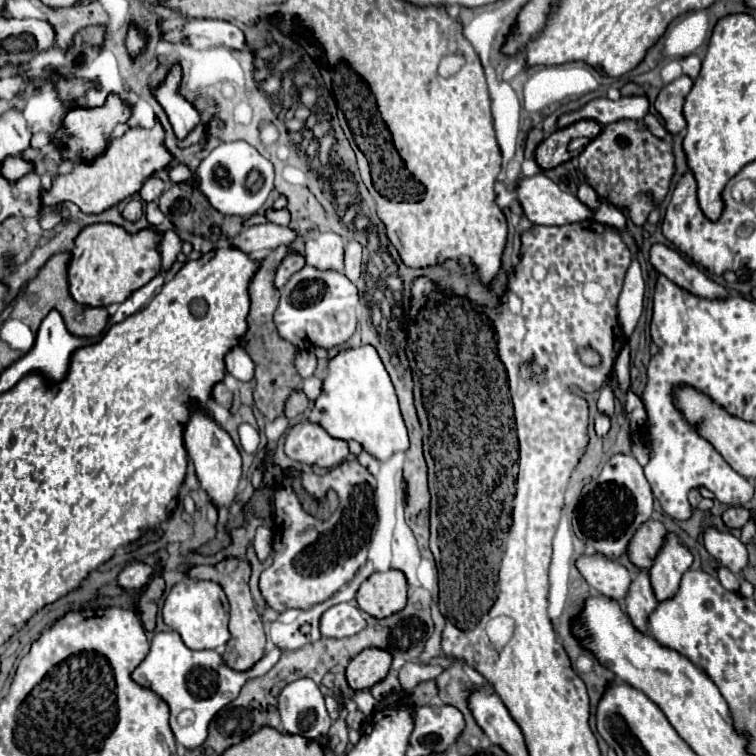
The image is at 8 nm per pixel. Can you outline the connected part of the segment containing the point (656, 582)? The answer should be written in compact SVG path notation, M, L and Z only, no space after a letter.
M668 533L662 551L658 553L654 565L650 567L650 583L658 603L672 599L676 595L680 579L690 569L690 565L692 565L690 551L680 543L678 535Z

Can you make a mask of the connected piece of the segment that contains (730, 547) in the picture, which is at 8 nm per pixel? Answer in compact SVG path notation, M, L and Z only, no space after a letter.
M710 527L704 533L704 547L734 575L740 575L740 571L748 565L748 551L732 533L718 533L714 527Z

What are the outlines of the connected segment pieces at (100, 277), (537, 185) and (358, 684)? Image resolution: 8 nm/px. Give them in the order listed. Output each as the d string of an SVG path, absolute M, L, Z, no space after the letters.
M94 223L84 227L76 237L72 263L68 267L72 297L80 305L90 307L126 301L132 291L144 287L154 275L160 273L160 241L162 235L154 229L128 233L124 227L114 223Z
M542 173L522 179L518 199L526 217L536 225L566 225L594 217L594 211L576 195L562 191Z
M378 647L364 649L346 667L346 679L350 689L354 691L370 689L374 683L386 677L390 665L392 665L392 655L386 649L378 649Z

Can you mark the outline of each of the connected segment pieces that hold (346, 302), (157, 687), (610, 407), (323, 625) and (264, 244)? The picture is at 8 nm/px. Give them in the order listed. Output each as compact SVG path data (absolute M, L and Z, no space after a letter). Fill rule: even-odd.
M306 265L304 269L294 273L288 279L288 283L284 285L280 305L274 313L274 323L276 323L278 333L282 335L282 339L294 343L300 351L306 351L306 349L312 349L312 347L314 349L322 347L322 349L328 351L332 347L338 347L338 345L346 343L354 335L356 307L358 307L358 291L356 291L356 285L346 275L342 275L338 271L318 271L310 265Z
M162 631L156 633L152 639L152 647L150 653L146 655L146 659L136 667L136 671L132 673L132 679L148 689L152 689L154 693L158 693L170 707L170 727L176 735L176 741L180 745L184 745L186 749L196 749L204 743L206 733L208 733L208 723L210 719L230 701L234 701L242 689L242 685L256 675L264 675L270 669L270 661L274 659L262 659L254 669L240 673L230 669L222 657L212 651L212 649L204 649L204 651L194 651L188 649L182 641L182 637L176 631ZM182 711L192 711L194 713L194 721L188 725L182 725L178 721L178 715Z
M604 385L604 387L600 389L598 409L600 409L600 411L606 411L608 415L612 415L612 411L614 411L614 393L612 393L612 387L610 387L610 385Z
M340 603L330 607L320 619L320 633L324 637L350 637L366 627L364 611L356 603Z
M264 223L244 229L236 239L230 241L232 247L238 247L246 253L258 251L258 249L276 249L280 245L290 245L298 237L298 231L290 227L282 227L276 223Z

